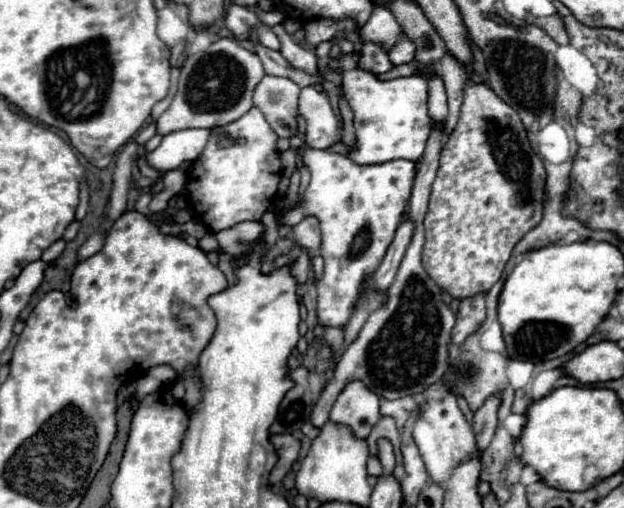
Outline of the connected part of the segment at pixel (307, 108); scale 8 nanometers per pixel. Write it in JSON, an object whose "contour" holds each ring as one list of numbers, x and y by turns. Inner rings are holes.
{"contour":[[304,86,298,98,298,112,306,120,306,146,326,150,340,140,338,118,324,92]]}

